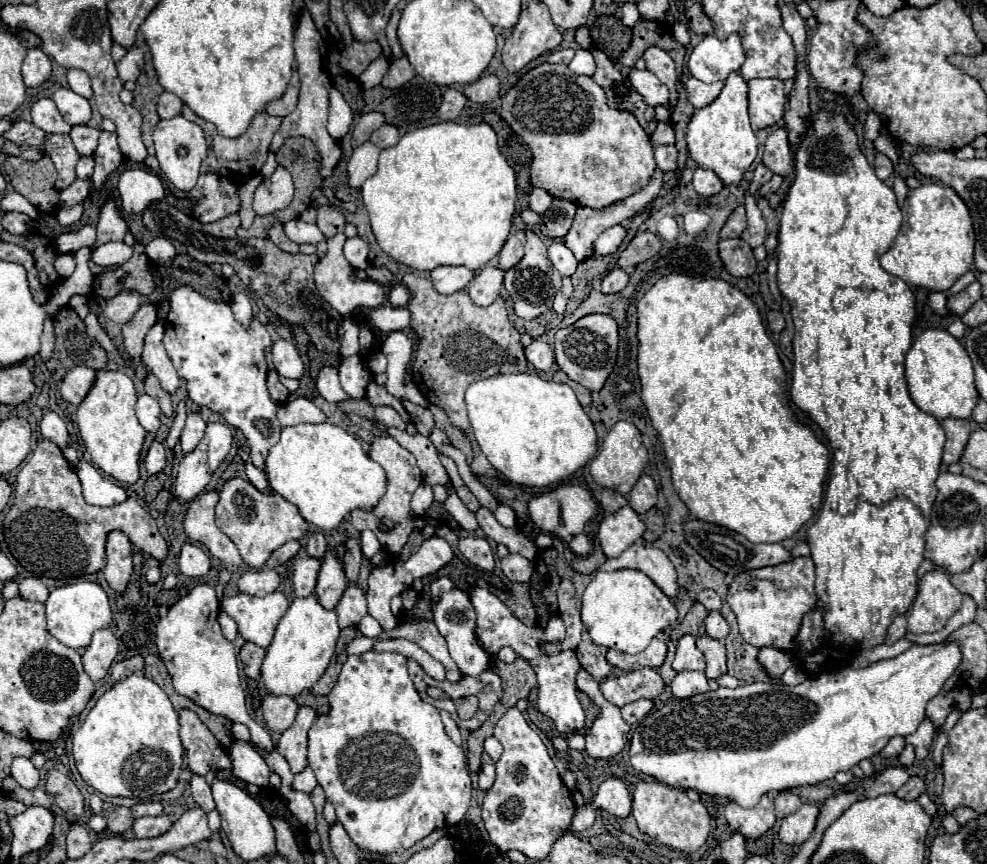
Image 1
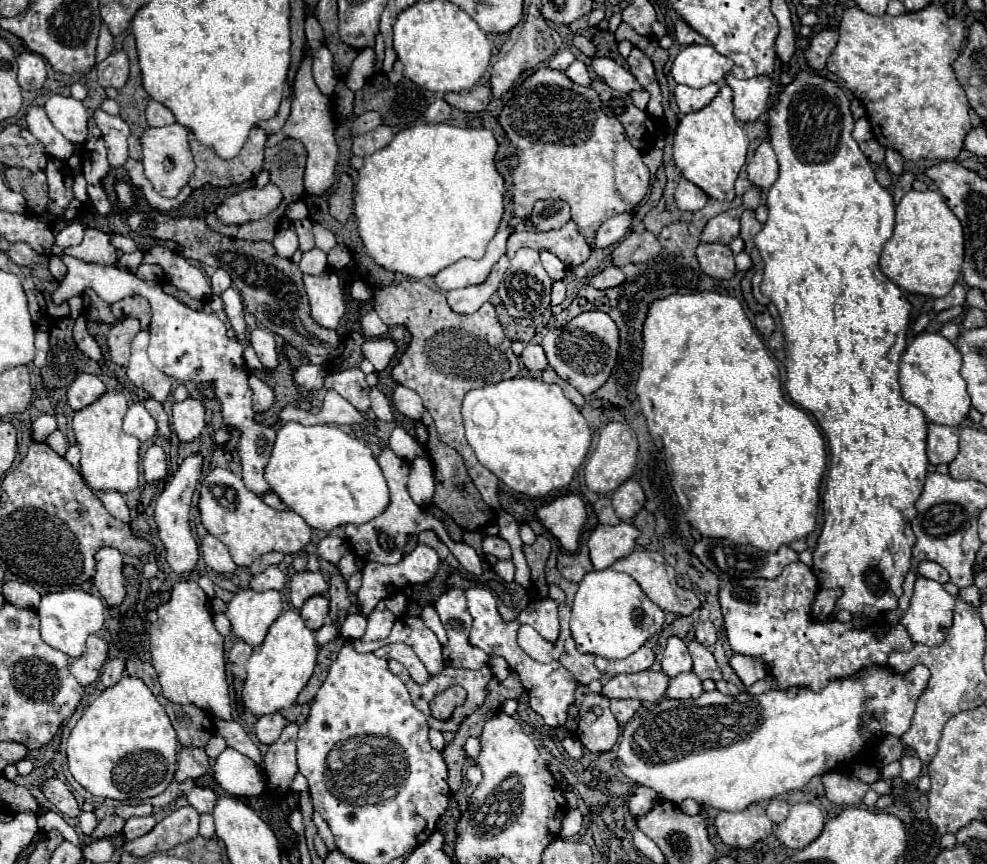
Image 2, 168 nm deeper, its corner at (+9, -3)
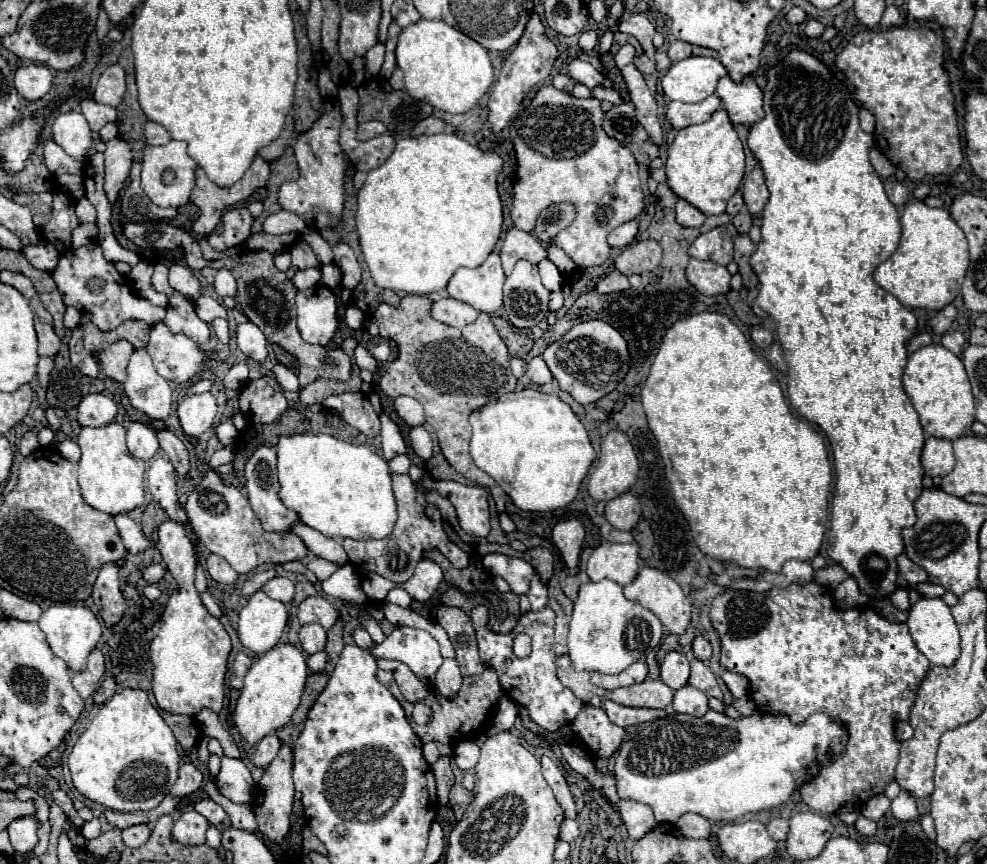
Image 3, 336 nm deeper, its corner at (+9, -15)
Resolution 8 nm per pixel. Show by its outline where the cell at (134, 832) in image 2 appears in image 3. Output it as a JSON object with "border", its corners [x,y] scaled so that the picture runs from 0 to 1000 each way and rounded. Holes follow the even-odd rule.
{"border":[[[141,954],[141,956],[133,956],[125,961],[125,975],[131,981],[141,981],[145,979],[153,968],[153,961],[149,954]]]}

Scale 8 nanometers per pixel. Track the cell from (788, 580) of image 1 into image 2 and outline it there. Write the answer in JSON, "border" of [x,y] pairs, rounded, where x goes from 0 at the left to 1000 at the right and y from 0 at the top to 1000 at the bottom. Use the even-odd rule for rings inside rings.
{"border":[[[814,650],[799,653],[785,671],[757,669],[757,671],[735,676],[728,683],[728,699],[735,715],[735,731],[737,731],[741,752],[745,757],[769,762],[771,766],[775,766],[779,773],[779,782],[789,792],[791,799],[799,794],[812,794],[812,796],[830,801],[840,789],[860,785],[878,771],[899,771],[899,762],[903,755],[921,755],[927,748],[927,743],[921,738],[915,722],[895,725],[887,720],[870,729],[864,725],[864,720],[848,720],[846,715],[840,715],[838,720],[824,718],[822,699],[828,685],[830,685],[828,669],[824,660]]]}

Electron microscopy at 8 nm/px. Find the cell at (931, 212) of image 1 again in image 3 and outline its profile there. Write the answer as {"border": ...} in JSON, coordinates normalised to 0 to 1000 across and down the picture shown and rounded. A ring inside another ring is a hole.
{"border":[[[933,231],[921,234],[913,248],[913,280],[907,294],[889,308],[887,313],[887,326],[903,338],[915,354],[919,356],[935,356],[935,359],[953,359],[961,350],[968,347],[968,343],[974,338],[976,322],[982,310],[982,289],[980,289],[980,275],[976,266],[964,255],[961,245],[957,241],[941,241]]]}

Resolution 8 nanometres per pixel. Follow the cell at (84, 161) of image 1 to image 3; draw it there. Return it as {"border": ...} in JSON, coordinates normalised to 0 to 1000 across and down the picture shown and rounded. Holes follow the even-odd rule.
{"border":[[[88,229],[80,231],[76,238],[76,248],[82,257],[96,257],[96,241],[92,238],[92,234]]]}

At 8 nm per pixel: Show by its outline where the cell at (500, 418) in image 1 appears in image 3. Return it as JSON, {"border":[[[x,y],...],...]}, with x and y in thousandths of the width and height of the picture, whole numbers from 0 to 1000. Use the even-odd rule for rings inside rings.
{"border":[[[540,449],[510,456],[508,461],[479,475],[475,491],[479,495],[477,528],[481,539],[493,546],[512,567],[520,583],[532,593],[556,593],[581,581],[591,553],[603,532],[603,521],[597,512],[595,498],[581,479],[581,475],[564,458]]]}

